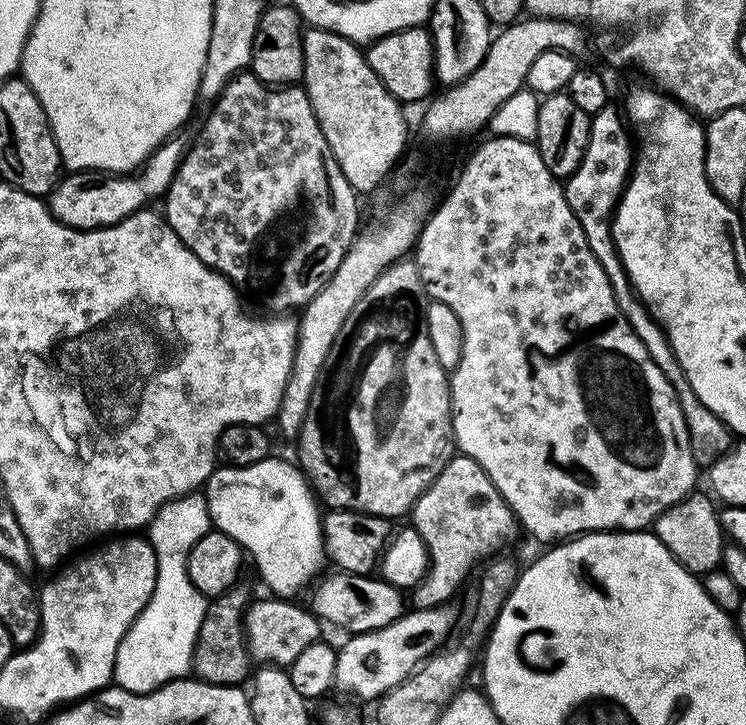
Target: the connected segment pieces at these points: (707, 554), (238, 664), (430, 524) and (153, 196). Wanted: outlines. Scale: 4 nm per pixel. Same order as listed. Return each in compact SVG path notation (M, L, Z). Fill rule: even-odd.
M700 490L682 498L670 506L654 521L654 535L670 550L674 559L693 574L713 572L721 567L720 559L724 553L726 532L722 527L722 516L711 495L703 496Z
M244 582L237 583L209 603L198 630L196 649L192 655L192 672L208 684L240 686L250 676L250 653L244 631L244 613L248 611L250 597Z
M463 454L453 455L430 487L417 498L410 519L411 527L424 539L430 557L428 575L410 592L411 607L418 610L437 608L451 601L468 571L499 553L503 549L500 547L510 543L518 533L516 515L502 494L498 494L486 470L474 458Z
M177 134L164 141L135 174L109 174L99 170L72 170L63 178L57 179L55 188L48 193L46 203L48 211L55 216L58 222L62 222L71 228L81 228L84 232L91 228L108 228L111 224L117 224L133 213L147 209L151 200L159 201L168 191L170 182L178 170L186 151L186 140L183 135Z

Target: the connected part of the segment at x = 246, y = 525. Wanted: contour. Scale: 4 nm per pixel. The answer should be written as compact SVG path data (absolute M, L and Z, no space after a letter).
M265 458L253 464L224 466L228 468L217 467L208 477L202 495L208 504L211 527L240 544L251 563L252 560L256 563L261 578L268 583L268 588L272 591L269 593L280 598L292 598L299 588L307 589L317 579L316 571L326 564L322 512L316 509L317 497L303 471L295 463L292 465L284 460L272 459Z

